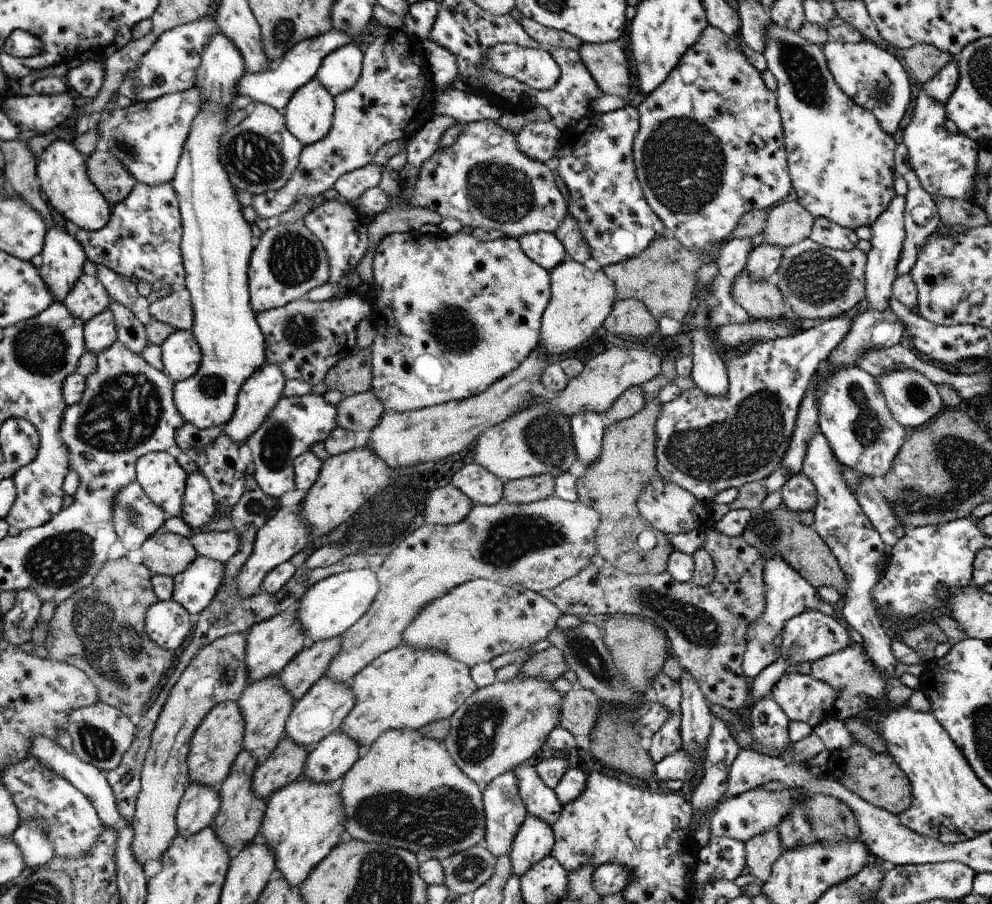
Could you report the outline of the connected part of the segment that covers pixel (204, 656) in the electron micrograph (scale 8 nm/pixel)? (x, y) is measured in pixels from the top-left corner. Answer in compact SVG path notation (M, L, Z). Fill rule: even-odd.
M232 633L214 640L203 648L176 682L162 710L161 719L153 731L153 747L142 770L142 792L138 798L137 814L131 823L134 830L132 852L145 866L152 860L161 861L168 844L176 836L176 808L188 782L188 759L194 730L206 714L222 702L238 701L249 684L246 668L246 635Z

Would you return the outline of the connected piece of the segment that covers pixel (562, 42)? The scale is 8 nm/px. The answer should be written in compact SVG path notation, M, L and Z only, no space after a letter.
M524 17L520 24L528 32L530 38L536 40L540 44L540 48L545 51L550 50L550 48L564 48L568 50L580 49L583 44L580 38L572 36L567 31L558 31L552 28L547 28L530 18Z

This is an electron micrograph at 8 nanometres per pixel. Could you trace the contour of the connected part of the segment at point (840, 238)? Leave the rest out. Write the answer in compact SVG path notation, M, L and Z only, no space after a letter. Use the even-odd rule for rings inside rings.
M816 218L809 239L820 246L847 252L857 247L858 236L854 230L843 228L828 218Z

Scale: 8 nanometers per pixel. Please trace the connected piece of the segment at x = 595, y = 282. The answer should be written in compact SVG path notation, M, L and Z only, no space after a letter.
M567 258L557 267L549 271L550 282L552 283L552 300L550 301L550 310L546 310L546 330L542 330L542 350L546 356L560 356L567 353L584 340L588 340L600 326L605 325L606 318L612 313L612 304L616 300L614 294L614 282L608 275L601 270L588 270L580 262Z

